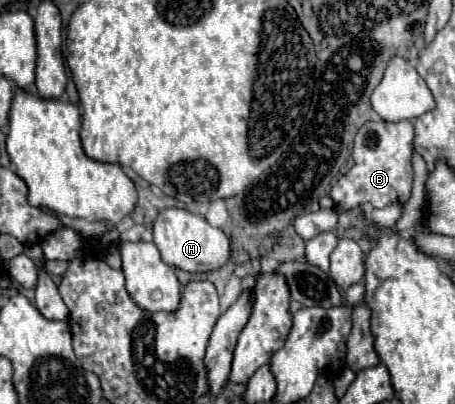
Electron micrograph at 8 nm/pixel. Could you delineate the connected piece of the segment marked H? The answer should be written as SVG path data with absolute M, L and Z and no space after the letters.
M166 208L158 214L154 220L154 244L158 246L166 264L190 274L218 270L230 260L228 236L220 228L210 226L202 216L180 208Z

